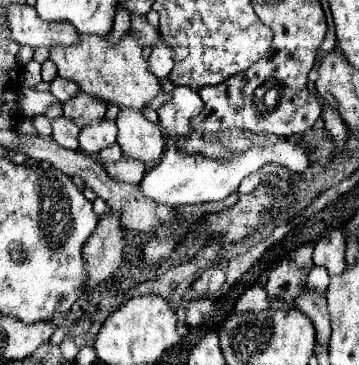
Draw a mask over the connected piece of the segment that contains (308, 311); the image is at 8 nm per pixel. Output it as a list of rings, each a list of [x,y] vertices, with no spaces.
[[[304,286],[304,292],[300,296],[296,296],[296,304],[298,310],[302,310],[316,328],[316,340],[328,344],[330,340],[330,316],[328,316],[328,304],[326,304],[326,296],[318,294],[318,292],[308,292],[308,288]]]

